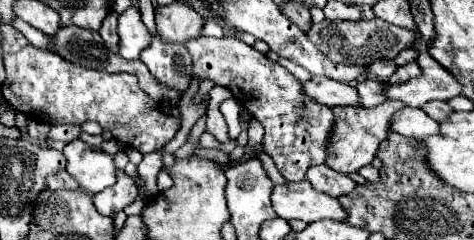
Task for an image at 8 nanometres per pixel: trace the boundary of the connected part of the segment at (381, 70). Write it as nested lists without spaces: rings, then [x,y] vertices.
[[[381,60],[381,62],[373,62],[373,66],[369,66],[369,72],[379,76],[379,78],[389,78],[395,72],[395,62],[393,60]]]

